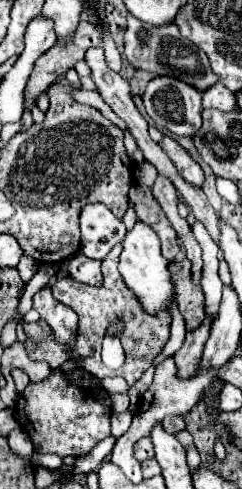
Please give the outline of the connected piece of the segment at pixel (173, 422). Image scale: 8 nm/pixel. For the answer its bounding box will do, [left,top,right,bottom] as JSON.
[162,416,184,434]

